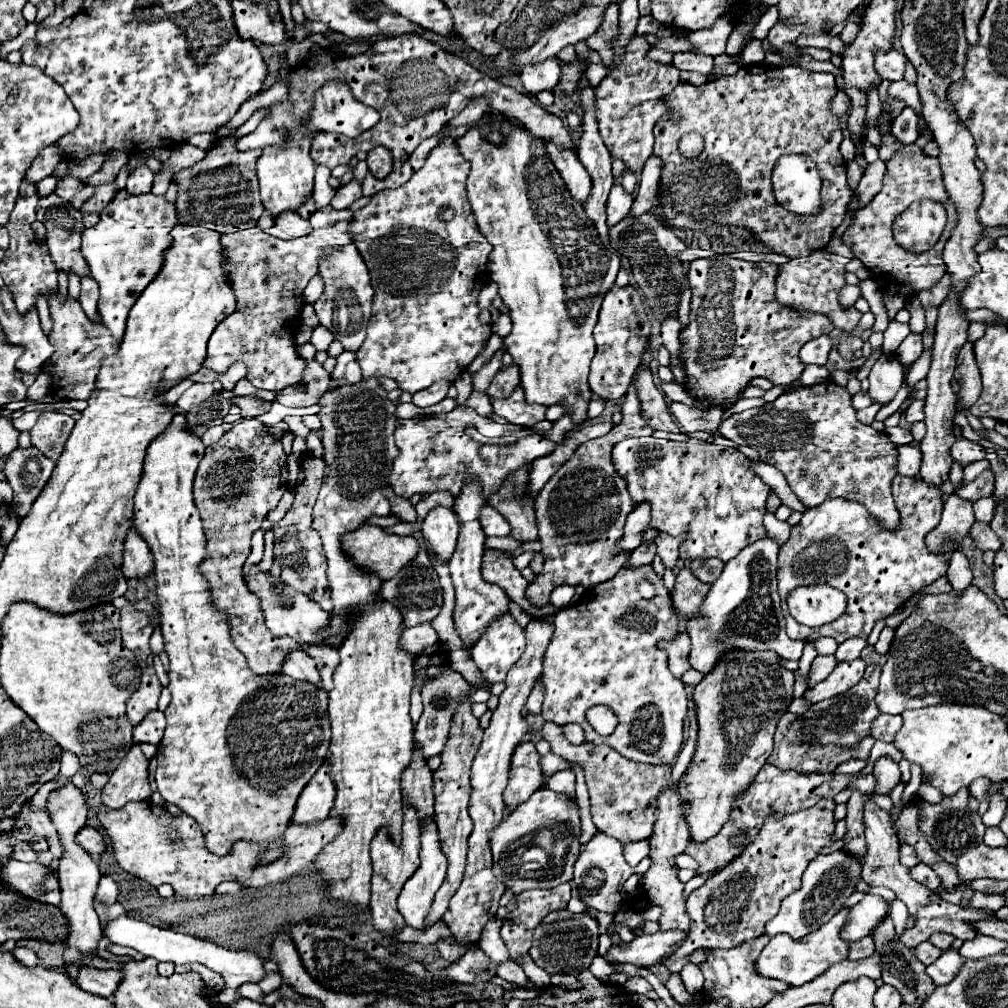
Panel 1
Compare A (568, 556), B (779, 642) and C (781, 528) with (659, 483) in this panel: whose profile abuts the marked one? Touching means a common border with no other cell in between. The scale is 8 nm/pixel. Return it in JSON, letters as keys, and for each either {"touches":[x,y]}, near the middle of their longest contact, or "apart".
{"A":{"touches":[614,466]},"B":{"touches":[745,547]},"C":{"touches":[764,524]}}

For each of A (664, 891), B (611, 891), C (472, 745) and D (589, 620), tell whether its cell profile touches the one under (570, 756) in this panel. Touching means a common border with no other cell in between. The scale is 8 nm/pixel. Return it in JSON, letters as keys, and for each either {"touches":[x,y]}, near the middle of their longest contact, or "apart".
{"A":{"touches":[655,813]},"B":{"touches":[612,837]},"C":"apart","D":{"touches":[624,755]}}

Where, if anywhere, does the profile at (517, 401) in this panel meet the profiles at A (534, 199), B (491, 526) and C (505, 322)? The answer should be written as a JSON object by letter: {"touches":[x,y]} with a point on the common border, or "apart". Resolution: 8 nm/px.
{"A":{"touches":[531,403]},"B":"apart","C":"apart"}

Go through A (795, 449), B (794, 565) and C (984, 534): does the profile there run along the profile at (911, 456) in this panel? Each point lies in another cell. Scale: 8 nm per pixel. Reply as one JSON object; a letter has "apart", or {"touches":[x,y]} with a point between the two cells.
{"A":{"touches":[897,460]},"B":{"touches":[905,475]},"C":"apart"}

